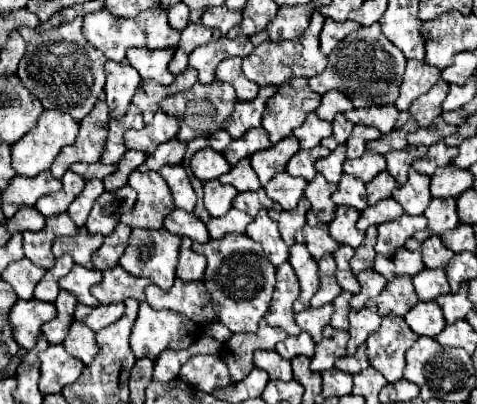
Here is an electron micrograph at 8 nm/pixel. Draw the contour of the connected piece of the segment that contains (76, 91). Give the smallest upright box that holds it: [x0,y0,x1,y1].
[18,17,106,119]

